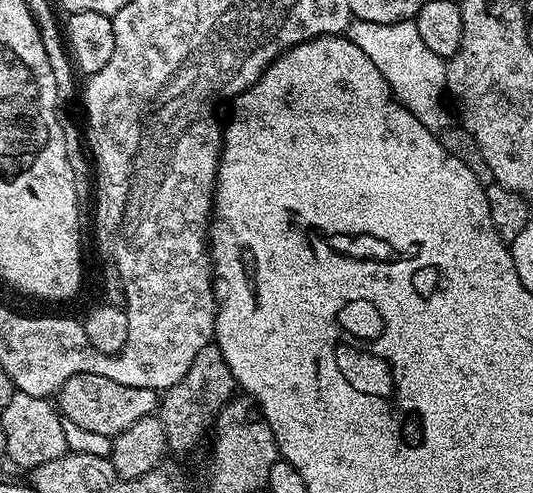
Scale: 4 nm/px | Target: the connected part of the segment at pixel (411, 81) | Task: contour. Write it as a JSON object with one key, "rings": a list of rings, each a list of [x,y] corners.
{"rings":[[[351,19],[348,29],[348,38],[368,58],[380,74],[388,82],[393,90],[394,97],[405,106],[415,118],[428,129],[439,130],[450,120],[450,112],[446,109],[448,93],[446,90],[446,66],[447,61],[441,56],[432,54],[424,41],[420,39],[420,30],[416,30],[413,20],[401,20],[391,24],[380,22],[364,22],[363,20]]]}

